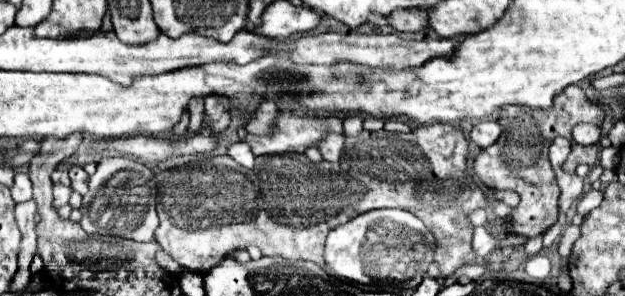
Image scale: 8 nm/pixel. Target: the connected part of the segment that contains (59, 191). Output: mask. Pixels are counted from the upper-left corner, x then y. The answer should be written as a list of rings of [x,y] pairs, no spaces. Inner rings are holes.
[[[53,185],[53,207],[55,209],[61,209],[63,205],[69,203],[69,197],[71,197],[71,187],[65,187],[65,185]]]

